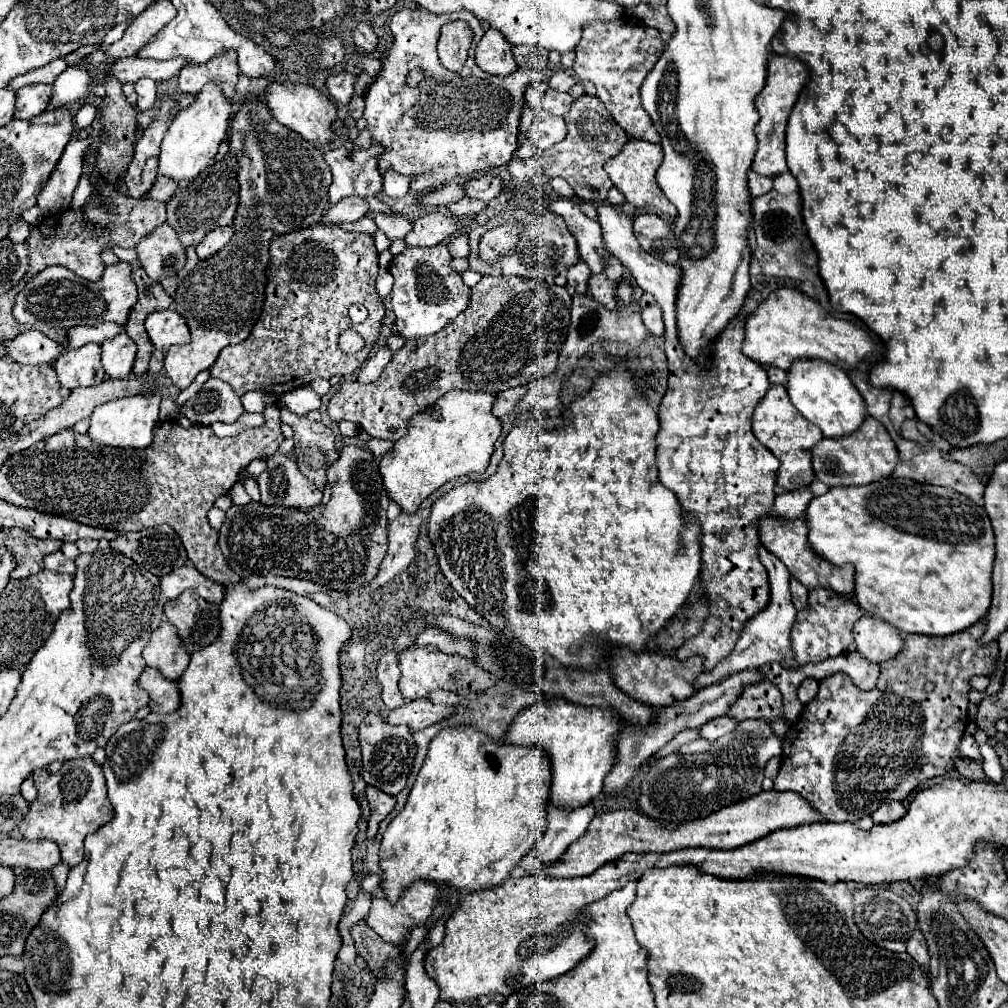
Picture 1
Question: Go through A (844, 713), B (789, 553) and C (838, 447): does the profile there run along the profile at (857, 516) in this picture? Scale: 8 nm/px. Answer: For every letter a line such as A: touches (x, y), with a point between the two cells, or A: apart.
A: touches (945, 635)
B: touches (828, 561)
C: touches (861, 485)

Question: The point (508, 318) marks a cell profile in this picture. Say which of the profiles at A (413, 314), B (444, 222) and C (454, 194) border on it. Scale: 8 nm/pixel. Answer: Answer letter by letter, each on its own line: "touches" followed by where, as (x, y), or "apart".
A: touches (446, 323)
B: apart
C: apart

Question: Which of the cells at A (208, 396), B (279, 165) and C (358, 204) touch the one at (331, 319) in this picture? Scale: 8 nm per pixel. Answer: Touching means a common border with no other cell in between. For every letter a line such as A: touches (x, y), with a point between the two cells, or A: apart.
A: touches (227, 383)
B: touches (264, 288)
C: touches (329, 224)

